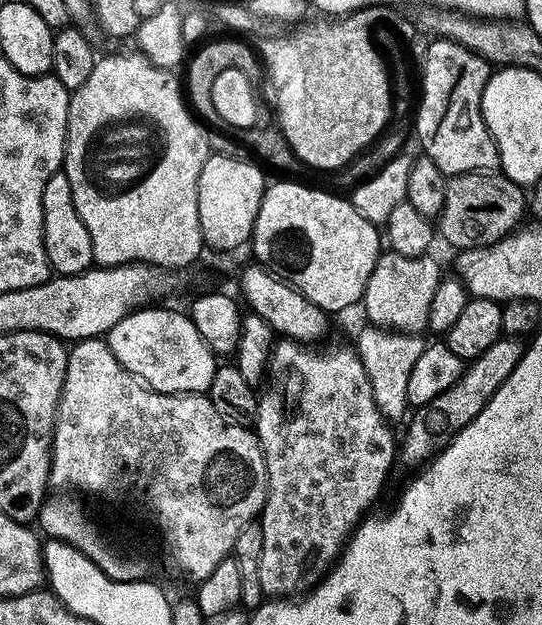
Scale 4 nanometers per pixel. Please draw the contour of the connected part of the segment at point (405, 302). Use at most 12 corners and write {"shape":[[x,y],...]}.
{"shape":[[380,252],[361,309],[381,329],[428,330],[431,255]]}

